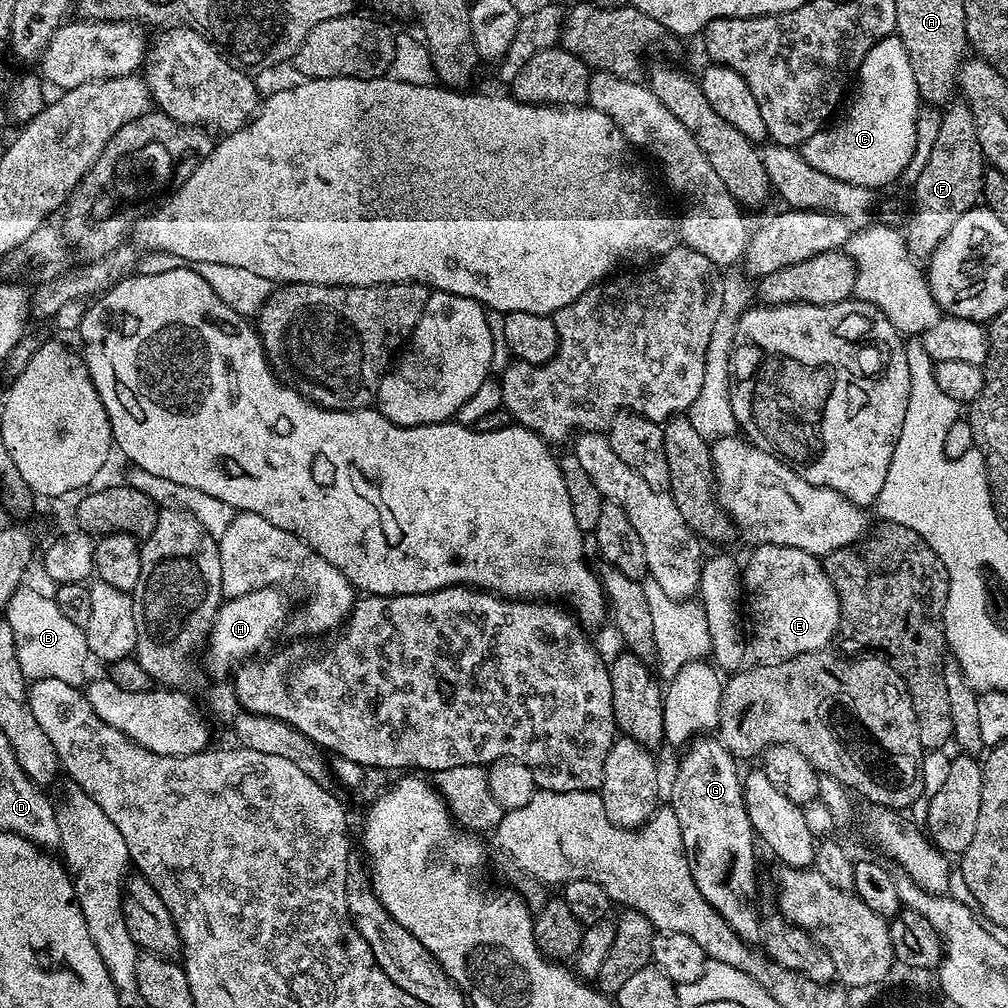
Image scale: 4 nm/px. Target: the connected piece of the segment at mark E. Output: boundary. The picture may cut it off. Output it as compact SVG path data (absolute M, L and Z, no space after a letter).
M758 544L751 549L752 553L748 556L748 561L742 564L742 604L746 609L746 656L753 665L765 664L766 666L778 666L778 662L786 662L798 658L802 654L811 652L822 652L829 647L828 644L840 630L840 603L838 594L826 574L821 557L811 556L806 550L798 550L790 546L778 546L777 544Z

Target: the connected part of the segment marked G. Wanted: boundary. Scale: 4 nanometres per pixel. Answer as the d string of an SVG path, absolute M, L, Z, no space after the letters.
M708 734L697 735L695 739L683 749L683 752L684 757L681 758L680 765L676 768L676 777L672 780L672 800L670 800L670 806L674 810L675 816L678 818L678 826L682 830L682 846L684 847L686 858L688 859L690 874L694 878L694 886L698 886L702 898L706 898L706 902L710 902L712 909L731 926L733 932L735 932L741 940L745 942L753 942L752 940L759 941L762 936L762 916L760 920L759 914L756 913L756 848L752 845L754 833L752 831L752 823L748 817L748 811L746 810L746 802L744 801L742 772L736 769L736 764L738 764L737 757L731 756L724 748L724 745L720 743L719 739L713 738Z

